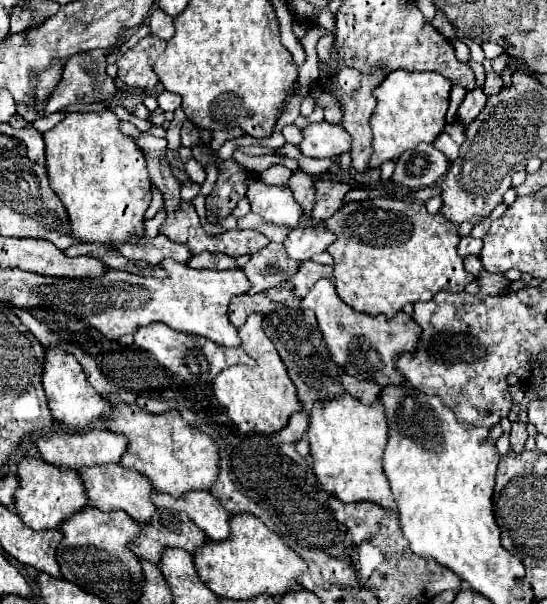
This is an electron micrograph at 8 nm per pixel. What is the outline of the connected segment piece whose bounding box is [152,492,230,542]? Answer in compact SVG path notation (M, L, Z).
M154 492L152 502L158 508L186 512L212 542L224 542L230 536L230 514L220 506L220 502L216 502L216 498L212 498L210 492L192 492L184 498L172 498L170 494Z

